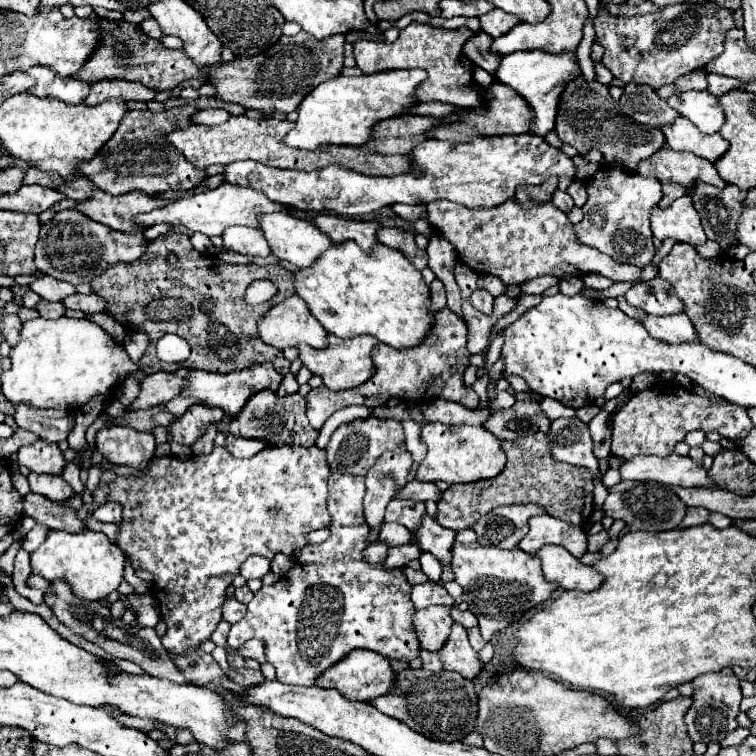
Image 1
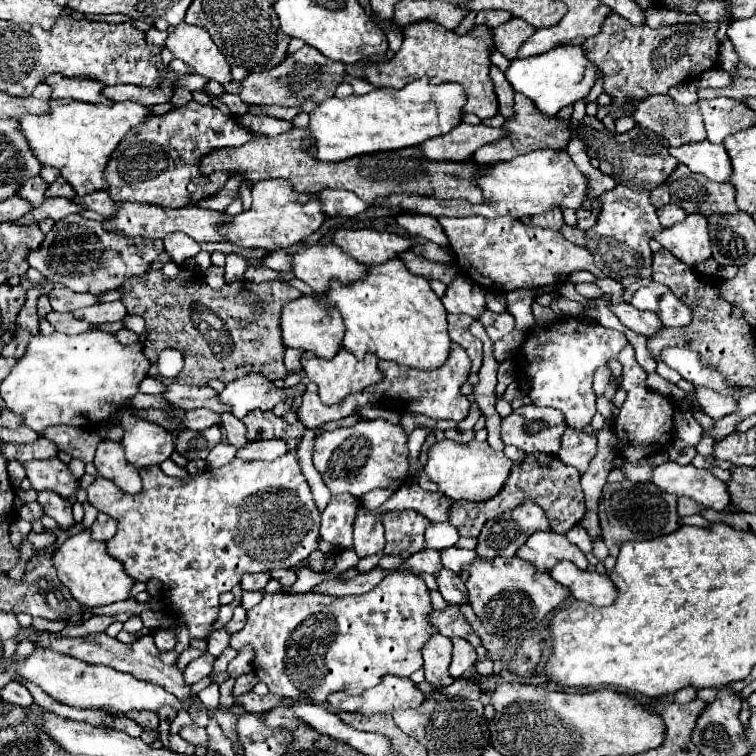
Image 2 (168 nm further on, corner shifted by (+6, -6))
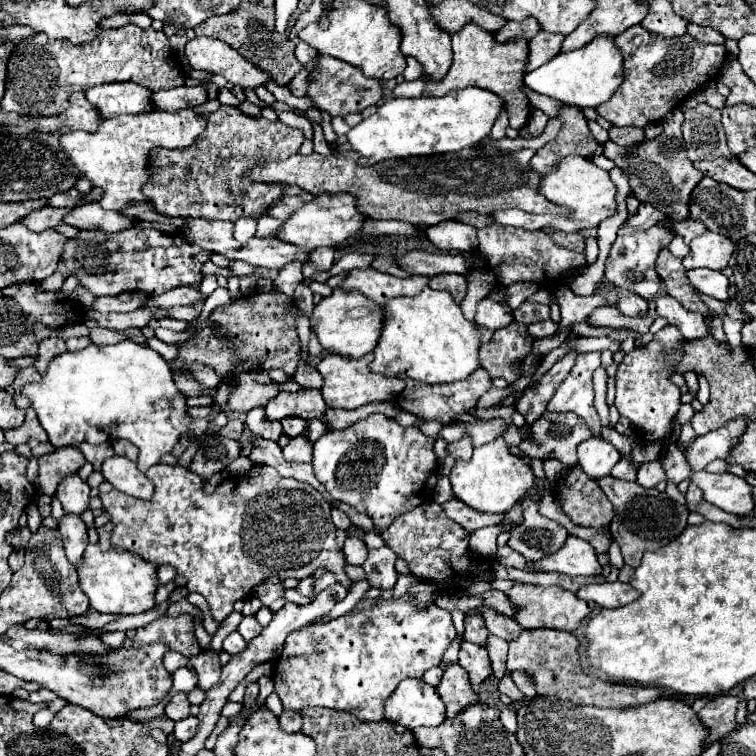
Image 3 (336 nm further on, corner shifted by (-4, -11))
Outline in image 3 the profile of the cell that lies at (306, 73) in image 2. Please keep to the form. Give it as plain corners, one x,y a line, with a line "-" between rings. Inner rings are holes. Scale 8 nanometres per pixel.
321,56
319,68
309,76
309,88
307,96
325,112
331,116
347,116
347,114
357,114
365,110
367,106
377,104
383,98
383,88
381,82
375,78
367,78
359,68
337,60
329,56

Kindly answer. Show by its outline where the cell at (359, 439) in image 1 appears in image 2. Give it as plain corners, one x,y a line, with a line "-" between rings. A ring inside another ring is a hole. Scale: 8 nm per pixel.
385,419
359,421
353,427
341,427
335,431
323,431
317,435
313,449
313,465
321,473
325,485
333,495
349,491
359,499
371,489
399,489
411,479
407,471
407,433
401,425
393,425

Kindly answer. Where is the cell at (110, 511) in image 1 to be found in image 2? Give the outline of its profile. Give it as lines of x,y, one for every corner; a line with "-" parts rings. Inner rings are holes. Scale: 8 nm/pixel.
99,513
95,523
91,525
91,537
97,541
107,541
117,531
117,521
105,513

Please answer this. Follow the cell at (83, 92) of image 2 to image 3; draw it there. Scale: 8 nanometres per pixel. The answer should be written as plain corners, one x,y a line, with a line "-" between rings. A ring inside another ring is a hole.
103,84
89,88
85,94
87,100
99,108
103,118
157,110
155,104
151,104
151,90
143,88
141,84

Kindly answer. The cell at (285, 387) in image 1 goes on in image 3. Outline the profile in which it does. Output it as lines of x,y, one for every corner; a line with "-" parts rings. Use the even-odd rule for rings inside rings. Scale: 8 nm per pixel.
287,418
281,424
283,424
283,434
289,436
289,438
301,436
301,432
307,428
307,422
305,420
299,420
299,418

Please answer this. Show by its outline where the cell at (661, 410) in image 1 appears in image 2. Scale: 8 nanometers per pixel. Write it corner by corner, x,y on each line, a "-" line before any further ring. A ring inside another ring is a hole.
633,347
621,351
621,365
623,365
623,381
621,387
627,391
627,401
621,405
619,415
615,419
615,435
619,439
619,453
629,463
639,463
647,455
661,451
669,445
673,437
673,403
667,401
665,395
655,393
647,387
647,373
636,360

